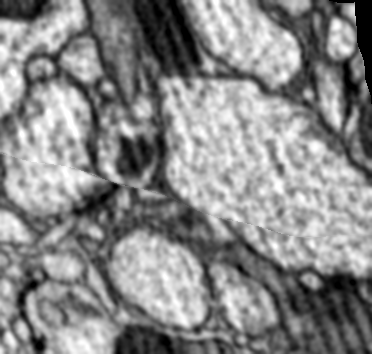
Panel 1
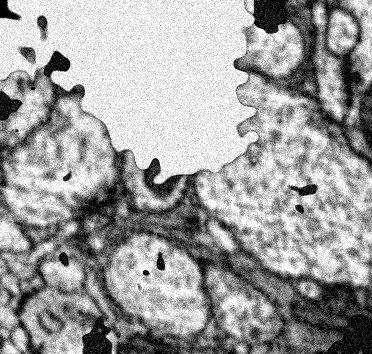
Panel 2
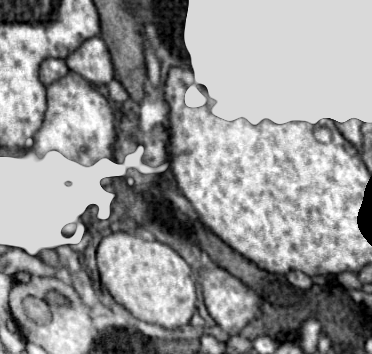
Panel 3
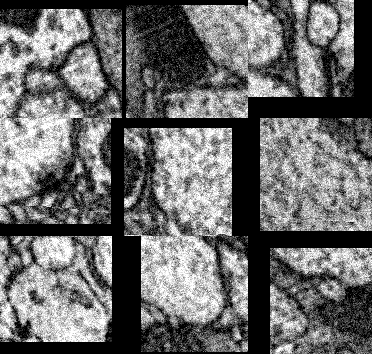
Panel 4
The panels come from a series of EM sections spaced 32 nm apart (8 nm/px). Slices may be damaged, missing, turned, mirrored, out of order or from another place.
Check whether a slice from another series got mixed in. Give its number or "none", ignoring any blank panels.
none

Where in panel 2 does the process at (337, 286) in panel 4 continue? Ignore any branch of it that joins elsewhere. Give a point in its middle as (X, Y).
(311, 290)

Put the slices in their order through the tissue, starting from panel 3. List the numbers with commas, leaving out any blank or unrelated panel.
3, 1, 2, 4

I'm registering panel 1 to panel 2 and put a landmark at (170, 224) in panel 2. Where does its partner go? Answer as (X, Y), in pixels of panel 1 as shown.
(171, 216)

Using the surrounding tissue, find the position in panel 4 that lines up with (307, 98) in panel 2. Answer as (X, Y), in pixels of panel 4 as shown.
(288, 89)

